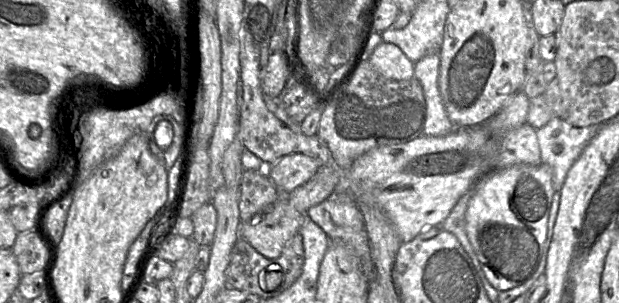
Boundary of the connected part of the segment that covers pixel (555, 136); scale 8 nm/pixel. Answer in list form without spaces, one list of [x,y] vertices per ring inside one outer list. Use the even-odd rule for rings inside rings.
[[[552,117],[545,126],[536,129],[541,162],[552,171],[555,191],[561,191],[569,169],[598,133],[600,127],[600,124],[574,127],[559,117]],[[556,145],[561,147],[559,154],[553,151]]]

